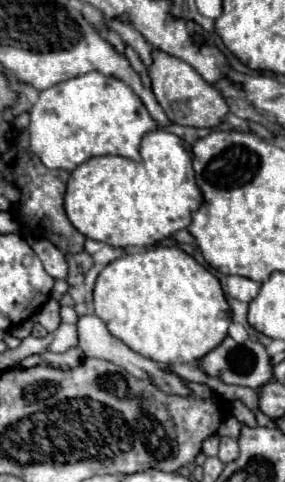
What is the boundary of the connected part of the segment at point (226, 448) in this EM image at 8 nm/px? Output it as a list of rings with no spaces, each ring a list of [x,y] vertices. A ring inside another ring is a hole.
[[[222,437],[220,439],[220,453],[218,453],[218,457],[220,457],[222,463],[234,461],[238,457],[238,443],[236,443],[236,439]]]

